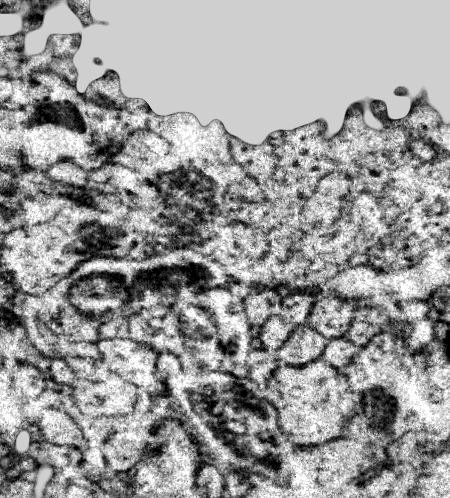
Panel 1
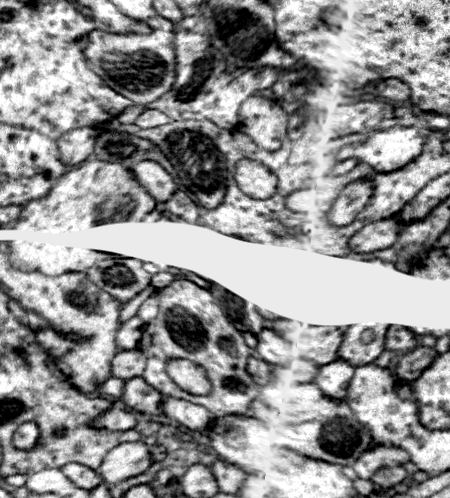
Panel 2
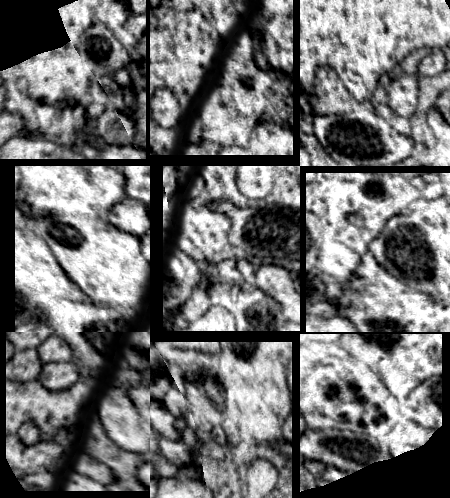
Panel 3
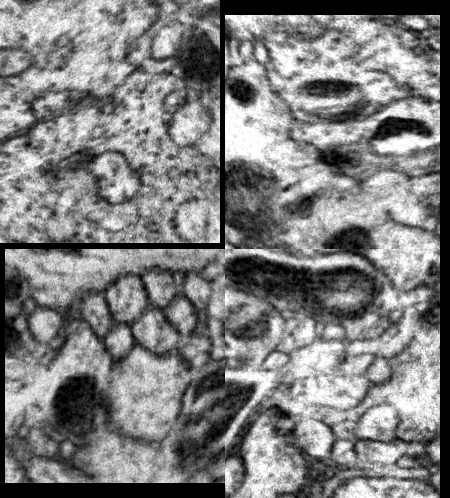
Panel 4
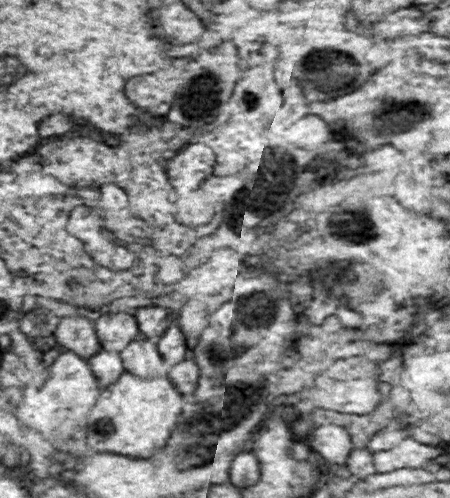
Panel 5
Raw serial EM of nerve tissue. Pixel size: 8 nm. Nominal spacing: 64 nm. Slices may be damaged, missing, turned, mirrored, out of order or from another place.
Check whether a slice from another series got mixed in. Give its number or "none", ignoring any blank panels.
none

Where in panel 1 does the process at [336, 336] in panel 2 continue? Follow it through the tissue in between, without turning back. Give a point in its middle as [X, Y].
[331, 320]

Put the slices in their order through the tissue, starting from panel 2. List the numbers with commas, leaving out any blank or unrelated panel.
2, 3, 5, 1, 4

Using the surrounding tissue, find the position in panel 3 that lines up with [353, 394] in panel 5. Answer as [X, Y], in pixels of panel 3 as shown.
[134, 428]

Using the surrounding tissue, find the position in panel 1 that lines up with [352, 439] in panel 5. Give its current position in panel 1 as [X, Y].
[100, 452]

